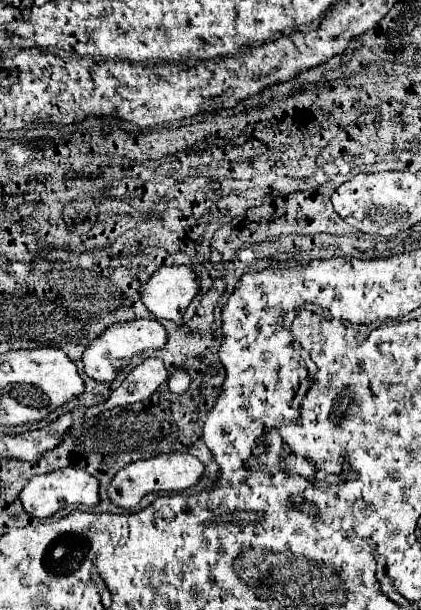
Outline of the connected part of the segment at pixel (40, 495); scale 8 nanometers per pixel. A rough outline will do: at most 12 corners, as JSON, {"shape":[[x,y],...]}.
{"shape":[[67,467],[31,477],[19,499],[31,517],[99,503],[99,481]]}

